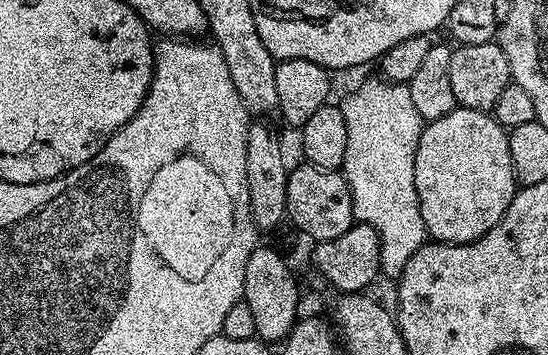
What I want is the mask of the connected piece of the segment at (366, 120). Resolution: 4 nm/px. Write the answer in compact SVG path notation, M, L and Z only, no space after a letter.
M378 80L361 82L356 93L349 94L341 101L347 128L347 146L341 172L351 188L356 222L377 231L382 272L395 279L402 273L405 263L409 263L409 259L413 259L415 252L428 240L425 219L421 219L421 207L415 190L417 143L423 134L425 122L421 115L417 115L417 106L413 104L413 95L409 95L406 83Z

